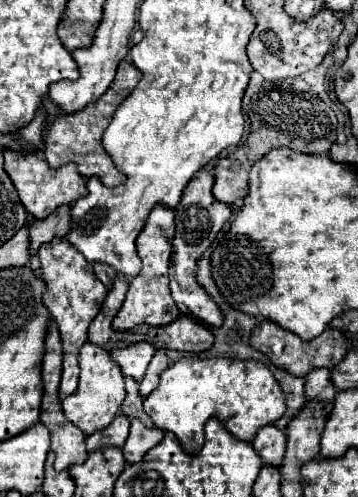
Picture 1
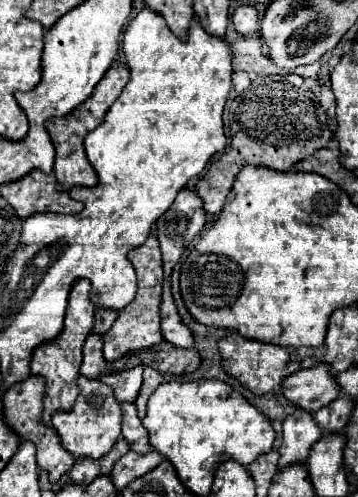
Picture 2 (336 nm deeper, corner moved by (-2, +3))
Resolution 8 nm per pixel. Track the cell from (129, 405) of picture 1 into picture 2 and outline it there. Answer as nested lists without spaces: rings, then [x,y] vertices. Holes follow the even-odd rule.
[[[122,403],[122,413],[124,413],[124,421],[122,421],[122,437],[128,441],[130,449],[136,453],[148,453],[152,447],[148,443],[148,431],[144,429],[136,405],[134,403]]]

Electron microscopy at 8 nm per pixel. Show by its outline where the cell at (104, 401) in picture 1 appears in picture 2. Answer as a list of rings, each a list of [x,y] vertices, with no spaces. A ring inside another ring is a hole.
[[[78,377],[78,387],[80,395],[76,399],[76,405],[68,413],[54,413],[52,415],[52,427],[60,435],[62,447],[74,455],[74,459],[86,457],[86,459],[100,459],[104,457],[114,443],[120,439],[120,423],[122,423],[122,409],[120,403],[116,401],[112,389],[108,385],[88,379],[88,377]]]

